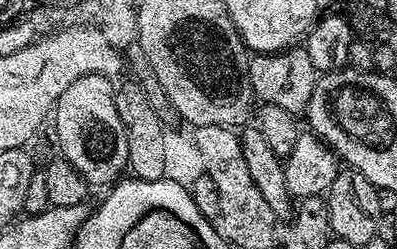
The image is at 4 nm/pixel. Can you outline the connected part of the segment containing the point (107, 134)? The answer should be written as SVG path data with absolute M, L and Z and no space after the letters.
M108 76L78 78L58 98L56 114L60 155L71 162L71 166L75 166L75 170L79 170L90 185L112 185L126 171L129 163L125 127L119 118L119 110L115 110L114 81Z

